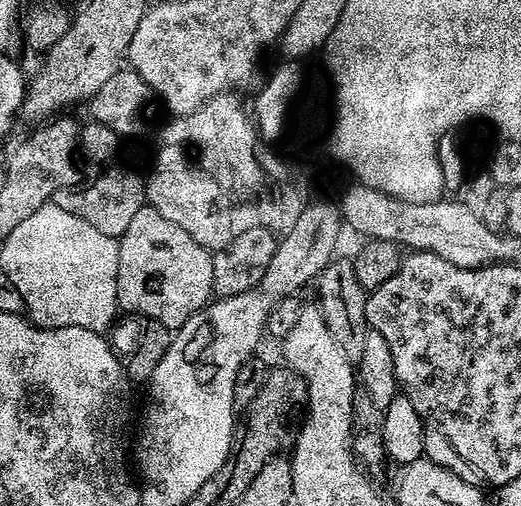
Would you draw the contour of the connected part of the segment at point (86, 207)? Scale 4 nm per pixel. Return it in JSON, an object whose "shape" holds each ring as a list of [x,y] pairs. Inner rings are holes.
{"shape":[[[96,122],[84,129],[83,144],[87,148],[95,148],[91,152],[91,177],[84,179],[69,188],[57,190],[53,198],[54,204],[61,210],[69,210],[69,214],[77,214],[89,226],[101,230],[101,234],[121,237],[129,226],[129,221],[137,214],[137,210],[145,207],[147,199],[147,177],[144,169],[139,169],[131,161],[131,156],[119,145],[121,136],[109,126]]]}

